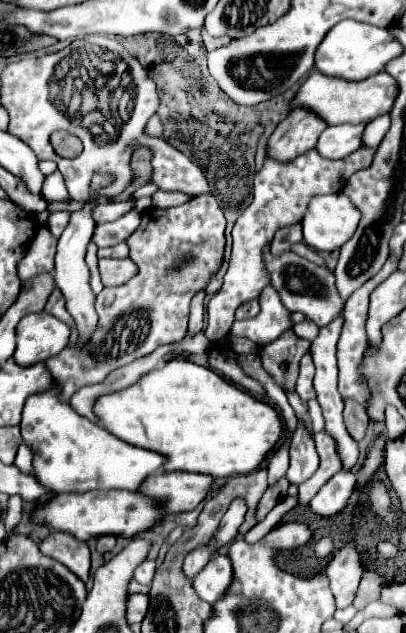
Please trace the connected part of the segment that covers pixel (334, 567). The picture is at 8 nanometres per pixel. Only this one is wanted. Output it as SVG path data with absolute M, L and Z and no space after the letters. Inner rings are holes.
M348 542L344 548L340 548L334 558L326 566L326 574L330 578L330 588L336 598L336 606L344 608L352 604L358 582L362 578L362 562L360 552L352 542Z

